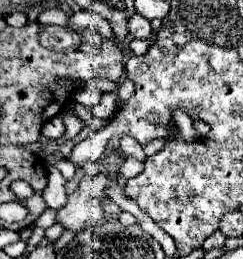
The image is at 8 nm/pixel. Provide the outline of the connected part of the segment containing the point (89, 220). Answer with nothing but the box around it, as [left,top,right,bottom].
[56,153,122,233]

